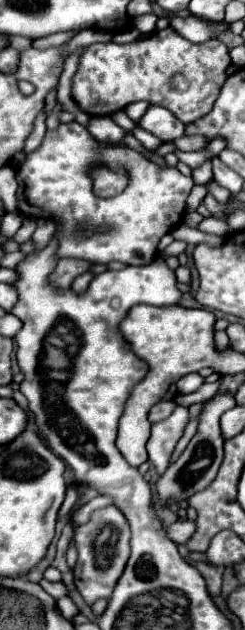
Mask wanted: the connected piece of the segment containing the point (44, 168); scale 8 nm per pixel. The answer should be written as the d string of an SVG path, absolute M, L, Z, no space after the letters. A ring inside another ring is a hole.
M76 121L48 131L40 149L30 153L26 163L16 169L16 179L20 185L18 209L24 215L64 223L58 257L76 257L92 263L122 261L128 265L148 265L156 259L160 237L182 221L186 199L194 187L194 179L184 177L176 167L162 169L122 143L100 143ZM96 163L112 169L126 167L130 173L128 187L108 201L96 197L88 175ZM98 225L112 225L112 231L92 233ZM82 233L88 233L88 237L82 237Z

